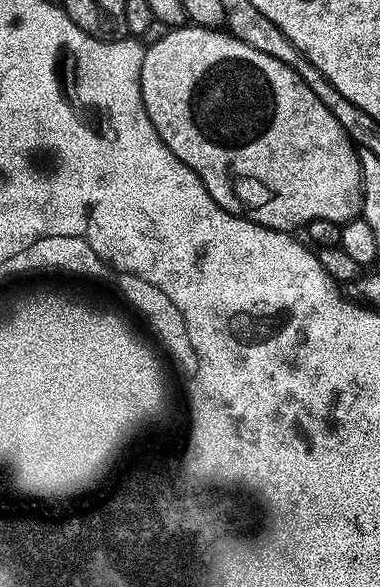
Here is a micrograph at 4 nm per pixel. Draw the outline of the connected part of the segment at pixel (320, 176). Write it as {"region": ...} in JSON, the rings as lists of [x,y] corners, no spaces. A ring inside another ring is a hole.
{"region":[[[183,25],[171,29],[166,37],[155,44],[147,46],[140,59],[140,102],[148,113],[156,133],[184,161],[184,165],[191,167],[200,177],[208,193],[228,213],[242,215],[251,219],[259,227],[271,227],[277,231],[291,233],[305,228],[307,223],[323,219],[336,224],[344,224],[349,219],[359,218],[362,214],[362,159],[359,148],[346,130],[332,117],[328,105],[312,93],[309,85],[296,74],[291,67],[284,65],[284,61],[276,61],[276,57],[268,57],[268,53],[260,53],[260,49],[252,49],[252,45],[244,45],[244,41],[235,39],[233,35],[222,29],[209,27],[195,27]]]}

